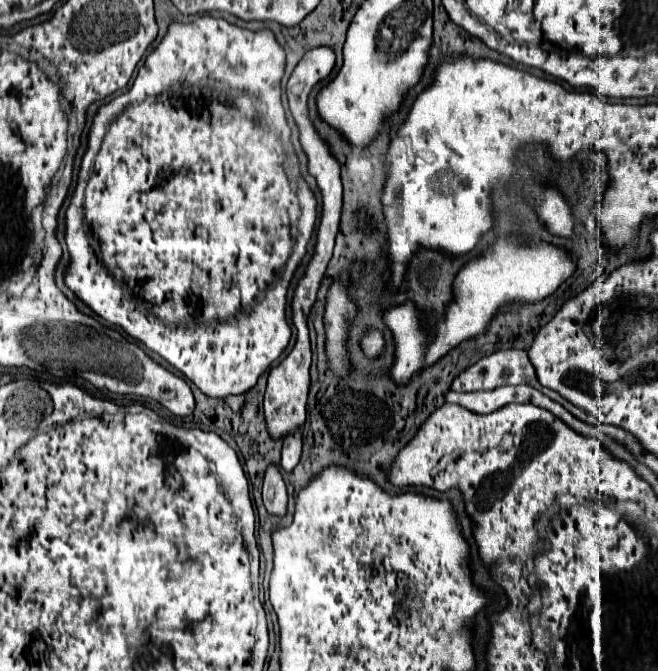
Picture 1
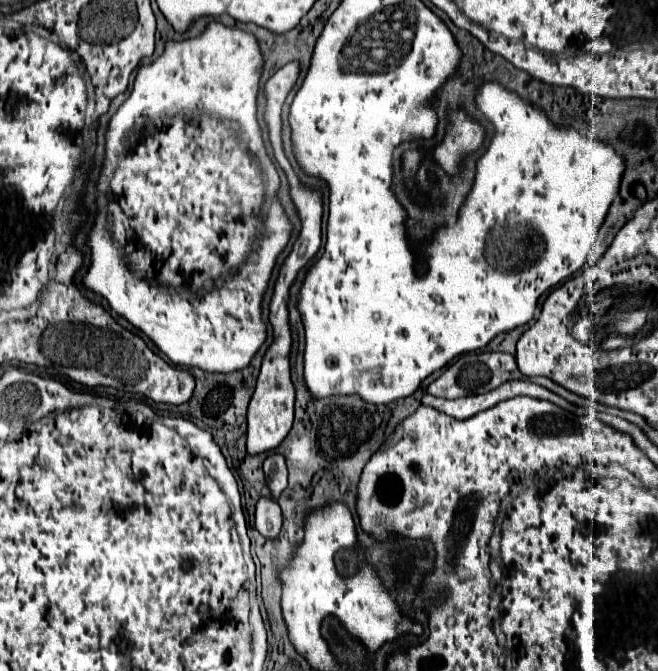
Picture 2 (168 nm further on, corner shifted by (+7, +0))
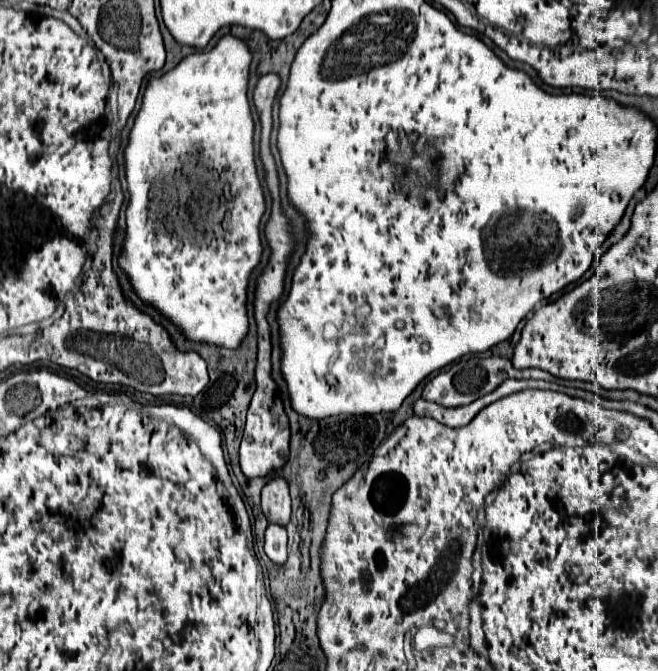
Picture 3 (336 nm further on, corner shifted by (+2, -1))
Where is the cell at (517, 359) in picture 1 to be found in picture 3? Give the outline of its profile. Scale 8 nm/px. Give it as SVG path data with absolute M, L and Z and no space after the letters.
M464 355L456 363L452 363L446 371L440 371L434 379L424 385L422 399L438 403L442 407L458 407L476 401L478 397L494 391L502 381L502 357L478 357L478 355Z

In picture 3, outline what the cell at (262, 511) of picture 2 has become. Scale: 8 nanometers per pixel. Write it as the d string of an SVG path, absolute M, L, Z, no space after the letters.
M268 525L266 529L266 541L264 551L276 565L284 565L288 559L286 553L286 529L280 525Z

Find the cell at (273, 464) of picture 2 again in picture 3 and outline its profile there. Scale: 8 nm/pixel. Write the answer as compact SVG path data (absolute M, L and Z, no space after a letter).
M274 477L268 481L268 485L262 489L262 513L268 519L268 523L278 523L282 527L290 521L290 493L288 483L280 477Z

